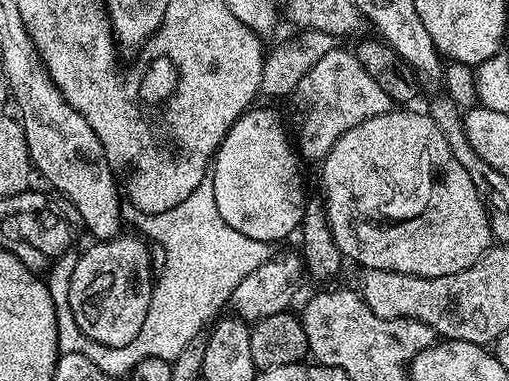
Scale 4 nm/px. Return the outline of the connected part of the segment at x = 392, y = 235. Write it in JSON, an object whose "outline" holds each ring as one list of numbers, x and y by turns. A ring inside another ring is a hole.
{"outline":[[391,109,388,113,377,115,371,119,366,119,360,125,348,129,336,145,321,160,322,167,322,192,320,198,326,209,326,220,330,222,332,237,340,249,340,253,347,260,359,263,362,269,388,269,396,273,405,275,415,275,416,277,448,277,468,269,478,260,485,251,492,246,492,236,488,225,488,213,482,204,480,193,476,193,476,185,472,185,472,180,468,177,468,172,464,170,464,165,452,157,452,149,448,145,446,135,434,122,431,121,429,114,418,111,398,111]]}

